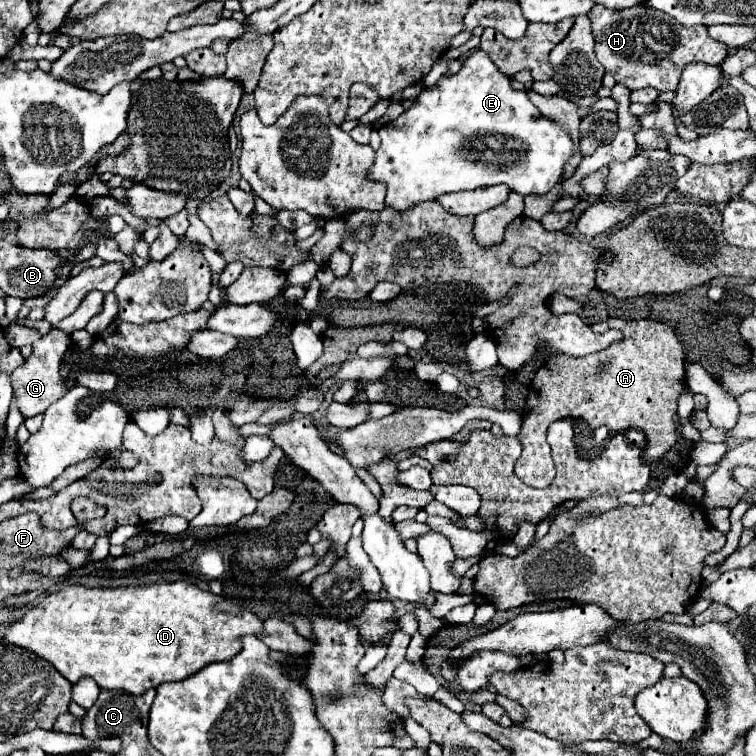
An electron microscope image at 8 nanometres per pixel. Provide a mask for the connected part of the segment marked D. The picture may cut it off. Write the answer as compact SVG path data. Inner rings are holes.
M161 581L117 589L67 585L63 591L47 595L37 607L29 609L21 621L11 625L5 633L5 641L47 659L71 683L77 683L81 677L91 677L101 689L121 689L131 695L143 695L143 691L157 689L161 683L183 681L211 663L231 661L241 651L241 637L263 633L263 621L255 613L249 609L239 613L219 611L215 607L219 601L221 595L213 595L185 581Z

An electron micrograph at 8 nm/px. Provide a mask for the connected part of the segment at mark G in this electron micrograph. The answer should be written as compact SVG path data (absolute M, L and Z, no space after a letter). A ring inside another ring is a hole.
M51 329L47 335L43 335L39 341L33 343L33 355L25 361L25 365L17 367L11 375L11 385L13 385L13 397L17 401L17 409L21 415L33 417L39 413L45 413L45 409L55 403L59 397L63 397L69 389L65 387L65 381L59 375L59 367L63 355L71 346L72 341L69 335L63 335L59 329Z

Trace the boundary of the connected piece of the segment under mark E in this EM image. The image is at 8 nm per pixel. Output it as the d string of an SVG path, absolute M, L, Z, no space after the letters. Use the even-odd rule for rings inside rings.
M475 49L461 71L443 77L435 89L423 89L411 109L401 113L395 123L379 129L381 147L375 153L375 163L367 177L387 185L385 203L397 211L407 211L417 203L437 199L445 193L469 191L487 185L509 185L515 193L545 195L549 193L563 173L565 161L573 155L573 141L563 127L545 115L529 101L525 91L515 91L505 75L495 71L485 51Z

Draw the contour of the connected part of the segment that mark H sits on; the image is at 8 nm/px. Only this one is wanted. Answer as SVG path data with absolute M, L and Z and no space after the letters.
M595 5L589 11L589 21L599 63L605 67L605 73L611 73L617 83L623 83L629 89L653 87L659 93L675 91L685 65L693 61L721 65L729 53L723 43L711 41L711 37L707 35L707 27L677 25L667 13L651 7L607 9L603 5Z

